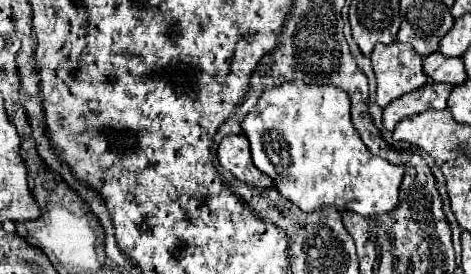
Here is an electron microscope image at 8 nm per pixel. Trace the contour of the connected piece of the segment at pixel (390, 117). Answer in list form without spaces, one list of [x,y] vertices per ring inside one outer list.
[[[427,83],[415,91],[399,97],[397,101],[389,103],[383,109],[383,125],[389,131],[393,131],[395,125],[409,115],[423,113],[427,109],[445,109],[451,89],[453,87],[449,83]]]

